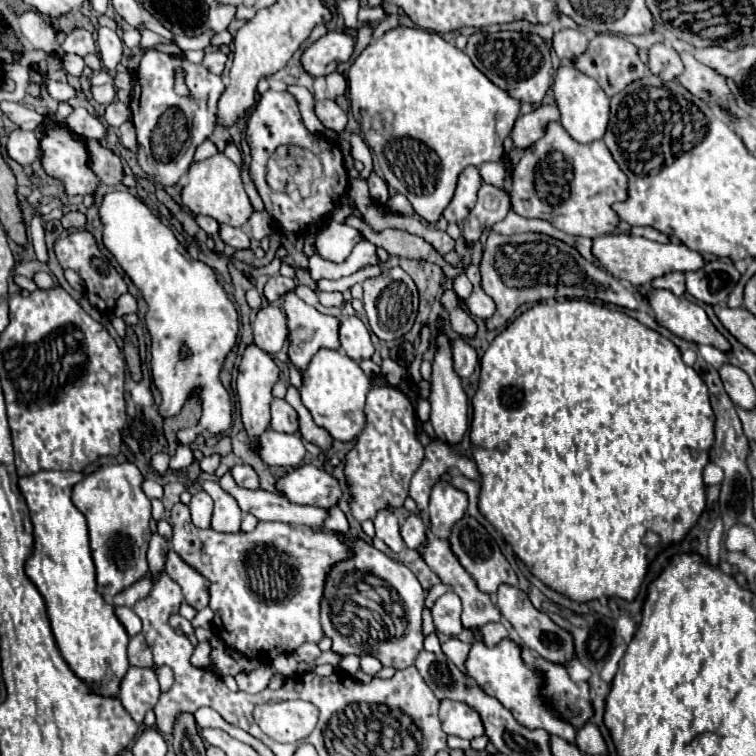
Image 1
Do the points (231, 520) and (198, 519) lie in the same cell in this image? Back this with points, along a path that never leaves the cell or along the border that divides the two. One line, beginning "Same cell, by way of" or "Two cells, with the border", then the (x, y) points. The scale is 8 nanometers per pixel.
Two cells, with the border (203, 490), (207, 492), (209, 496), (211, 496), (214, 502), (214, 510), (212, 513), (210, 529)

